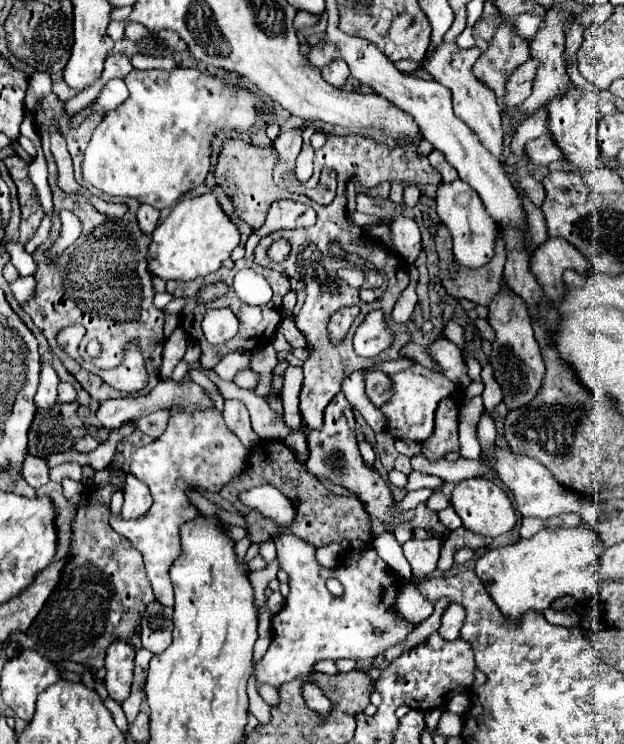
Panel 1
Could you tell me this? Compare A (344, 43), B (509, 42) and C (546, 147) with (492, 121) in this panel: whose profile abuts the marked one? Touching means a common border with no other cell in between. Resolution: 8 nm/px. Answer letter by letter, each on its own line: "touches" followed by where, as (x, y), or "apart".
A: touches (464, 121)
B: touches (486, 83)
C: apart

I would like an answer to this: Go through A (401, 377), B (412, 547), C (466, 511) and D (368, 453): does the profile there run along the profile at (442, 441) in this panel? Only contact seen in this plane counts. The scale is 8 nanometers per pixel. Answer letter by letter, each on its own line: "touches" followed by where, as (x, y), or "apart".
A: touches (434, 416)
B: apart
C: apart
D: apart

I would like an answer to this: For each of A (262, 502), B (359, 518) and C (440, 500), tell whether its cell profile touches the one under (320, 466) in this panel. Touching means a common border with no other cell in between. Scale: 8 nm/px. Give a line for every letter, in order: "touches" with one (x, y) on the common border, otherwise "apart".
A: apart
B: touches (362, 503)
C: touches (429, 507)

